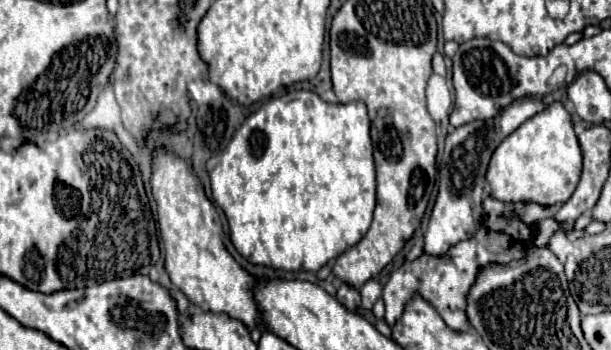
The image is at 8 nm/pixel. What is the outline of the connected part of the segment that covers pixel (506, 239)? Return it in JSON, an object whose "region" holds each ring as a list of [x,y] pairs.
{"region":[[[486,197],[484,203],[484,223],[476,231],[472,239],[466,239],[458,245],[454,245],[446,257],[432,257],[432,255],[420,255],[412,263],[404,263],[400,269],[396,269],[388,283],[384,285],[382,299],[386,305],[384,321],[392,327],[404,311],[404,305],[414,297],[420,295],[424,301],[428,301],[438,315],[444,319],[444,323],[452,331],[468,331],[470,323],[466,317],[466,299],[468,291],[474,285],[478,271],[490,263],[510,263],[512,259],[524,259],[526,249],[534,243],[534,229],[528,223],[520,223],[512,219],[514,211],[522,211],[526,203],[504,203],[494,197]]]}

